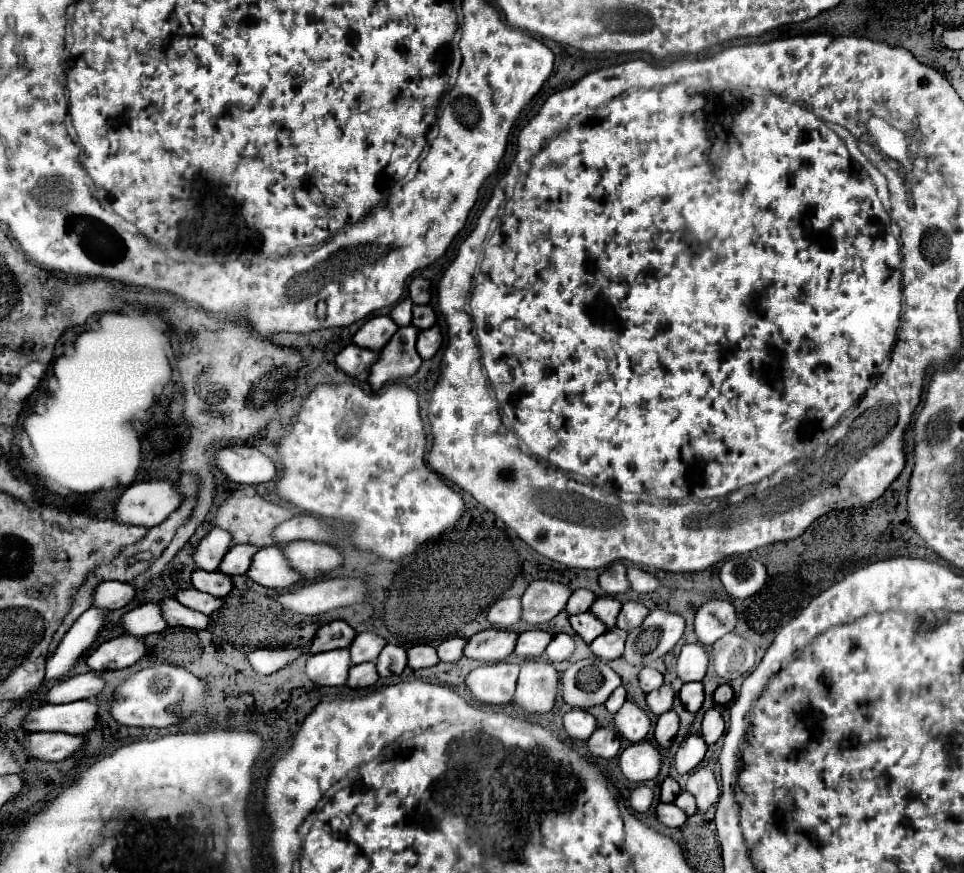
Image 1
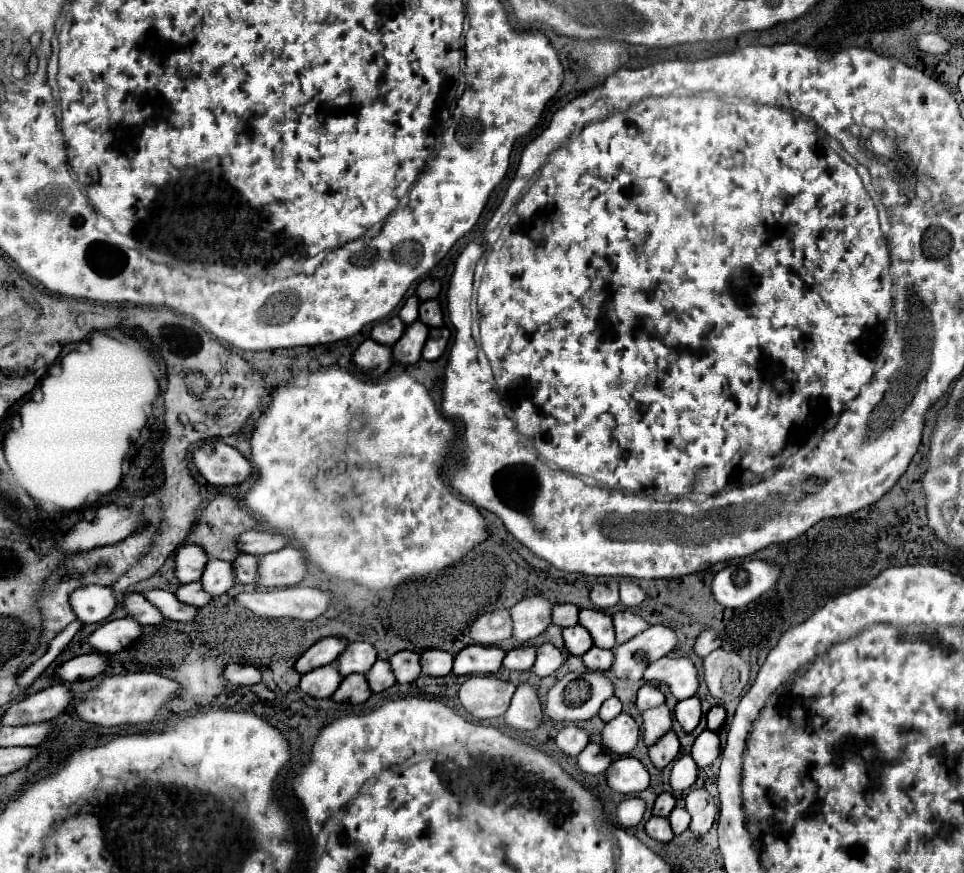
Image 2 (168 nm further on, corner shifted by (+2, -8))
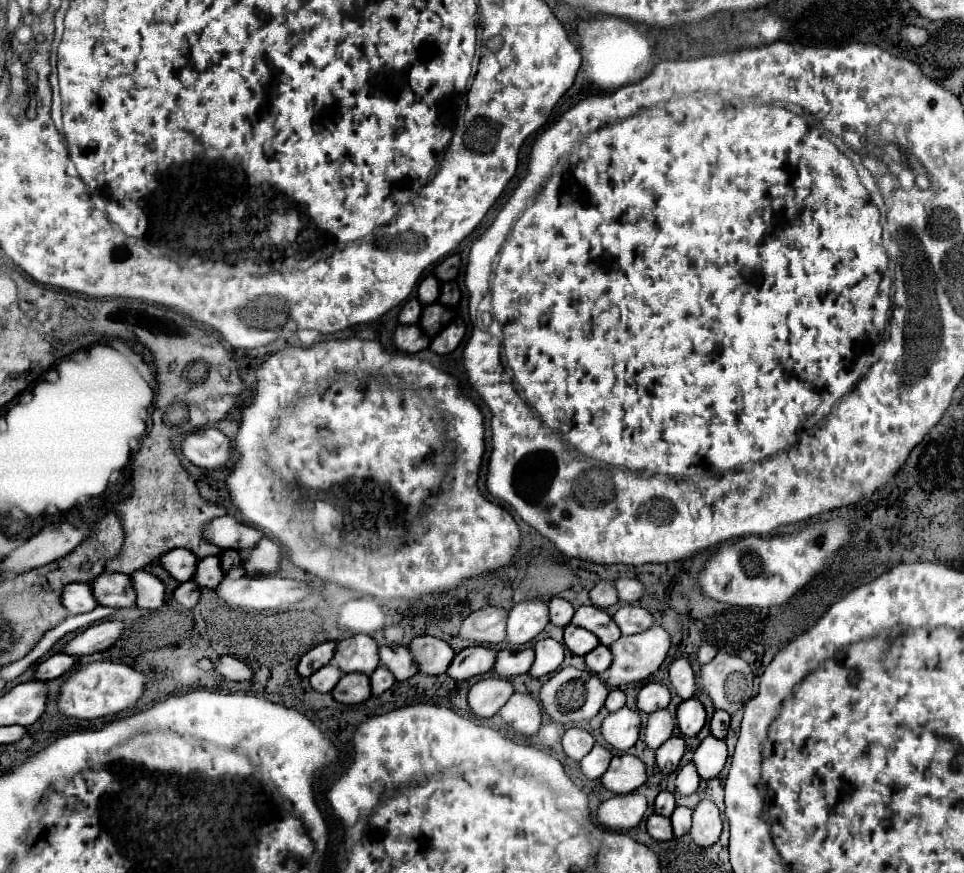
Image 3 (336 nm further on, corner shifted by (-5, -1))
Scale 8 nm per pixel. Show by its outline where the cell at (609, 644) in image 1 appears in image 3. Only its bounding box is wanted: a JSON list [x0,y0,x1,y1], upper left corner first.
[585,644,611,674]

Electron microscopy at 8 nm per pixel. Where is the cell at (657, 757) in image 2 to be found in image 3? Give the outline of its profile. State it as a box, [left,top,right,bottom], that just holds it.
[657,738,685,774]

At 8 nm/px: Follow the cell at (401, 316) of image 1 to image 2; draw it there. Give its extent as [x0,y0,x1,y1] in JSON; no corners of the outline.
[398,295,420,325]

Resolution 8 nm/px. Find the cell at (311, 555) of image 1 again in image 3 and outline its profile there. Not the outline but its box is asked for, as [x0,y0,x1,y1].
[241,536,281,576]

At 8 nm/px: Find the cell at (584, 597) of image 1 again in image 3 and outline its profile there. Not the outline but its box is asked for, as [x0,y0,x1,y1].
[549,598,575,626]

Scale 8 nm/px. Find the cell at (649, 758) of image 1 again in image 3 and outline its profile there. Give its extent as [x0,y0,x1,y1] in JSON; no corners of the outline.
[601,754,647,794]

